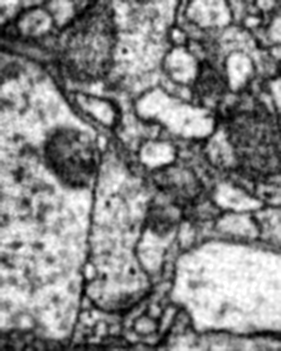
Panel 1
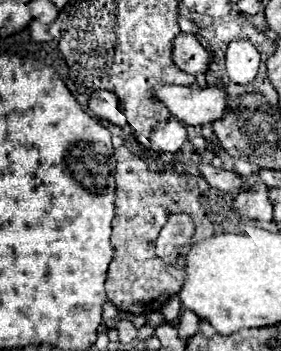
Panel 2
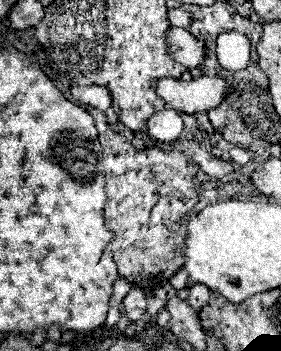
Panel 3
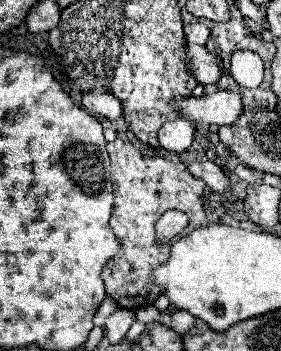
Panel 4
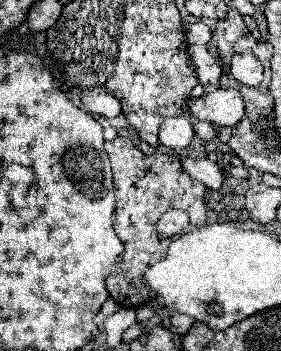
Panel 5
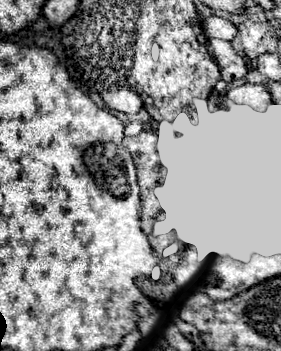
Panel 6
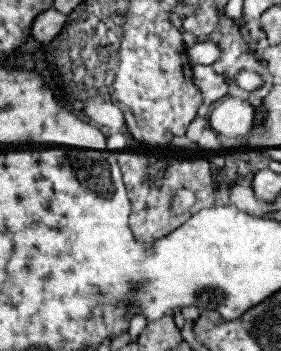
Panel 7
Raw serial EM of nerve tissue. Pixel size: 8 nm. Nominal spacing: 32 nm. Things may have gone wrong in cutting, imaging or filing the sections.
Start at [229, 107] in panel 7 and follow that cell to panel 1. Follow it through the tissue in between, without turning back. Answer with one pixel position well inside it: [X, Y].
[182, 120]

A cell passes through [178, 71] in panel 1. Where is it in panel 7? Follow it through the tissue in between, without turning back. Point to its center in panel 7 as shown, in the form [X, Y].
[215, 88]

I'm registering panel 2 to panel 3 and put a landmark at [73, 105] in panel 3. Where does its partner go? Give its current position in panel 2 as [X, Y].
[89, 119]

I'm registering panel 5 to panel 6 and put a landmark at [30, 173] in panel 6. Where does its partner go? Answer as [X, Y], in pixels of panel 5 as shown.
[10, 176]

